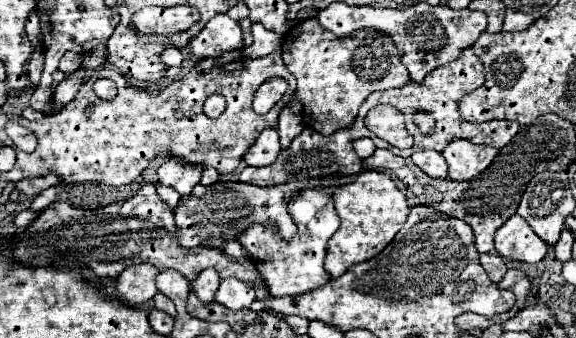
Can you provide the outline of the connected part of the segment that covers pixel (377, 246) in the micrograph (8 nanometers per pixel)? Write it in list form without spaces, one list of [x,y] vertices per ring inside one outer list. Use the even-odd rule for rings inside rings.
[[[379,171],[357,173],[355,181],[347,185],[339,185],[335,189],[333,199],[335,199],[335,211],[341,219],[341,227],[329,239],[325,267],[331,273],[331,277],[339,277],[351,265],[375,257],[389,245],[395,233],[403,227],[409,213],[409,205],[405,201],[405,195],[391,181],[391,177]]]

